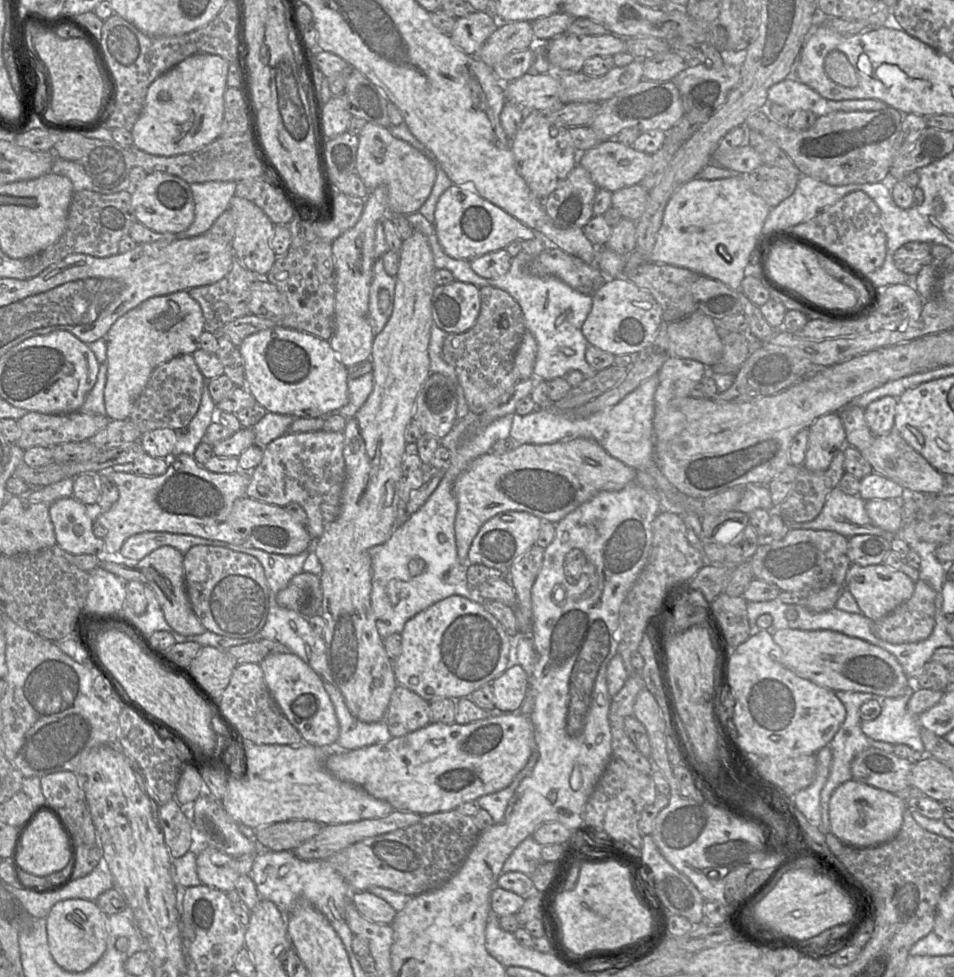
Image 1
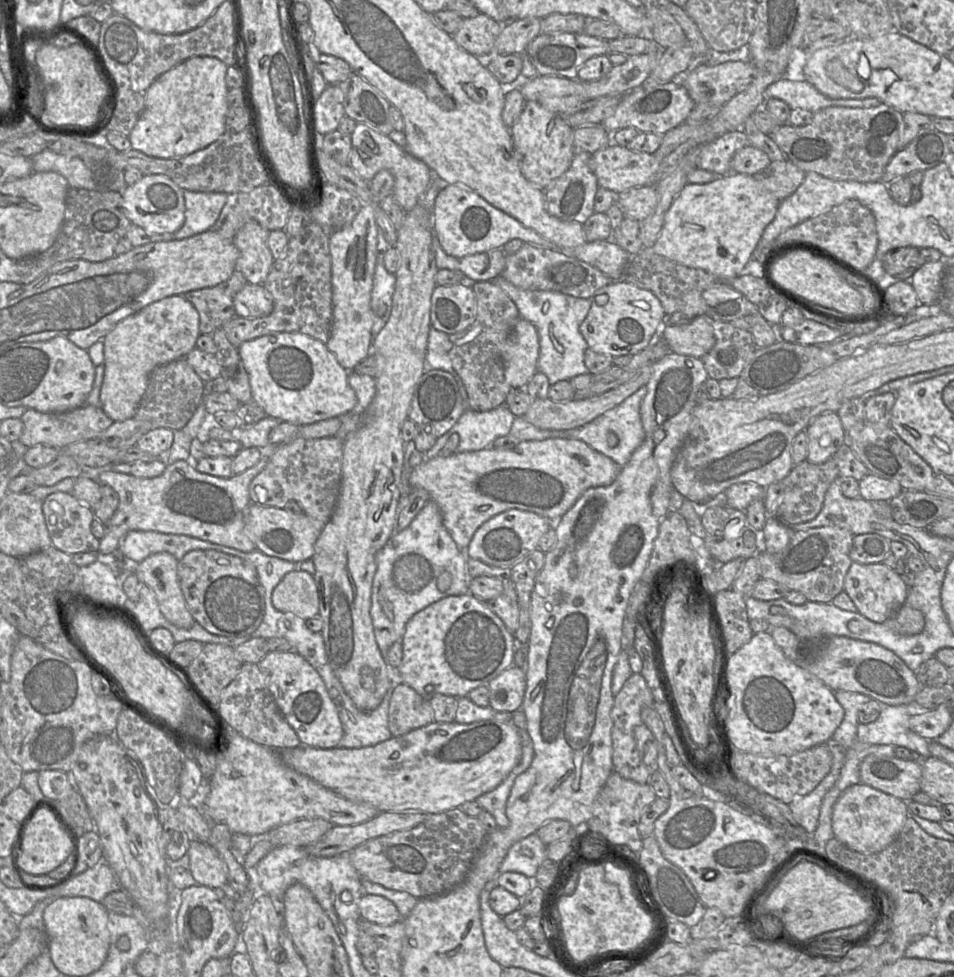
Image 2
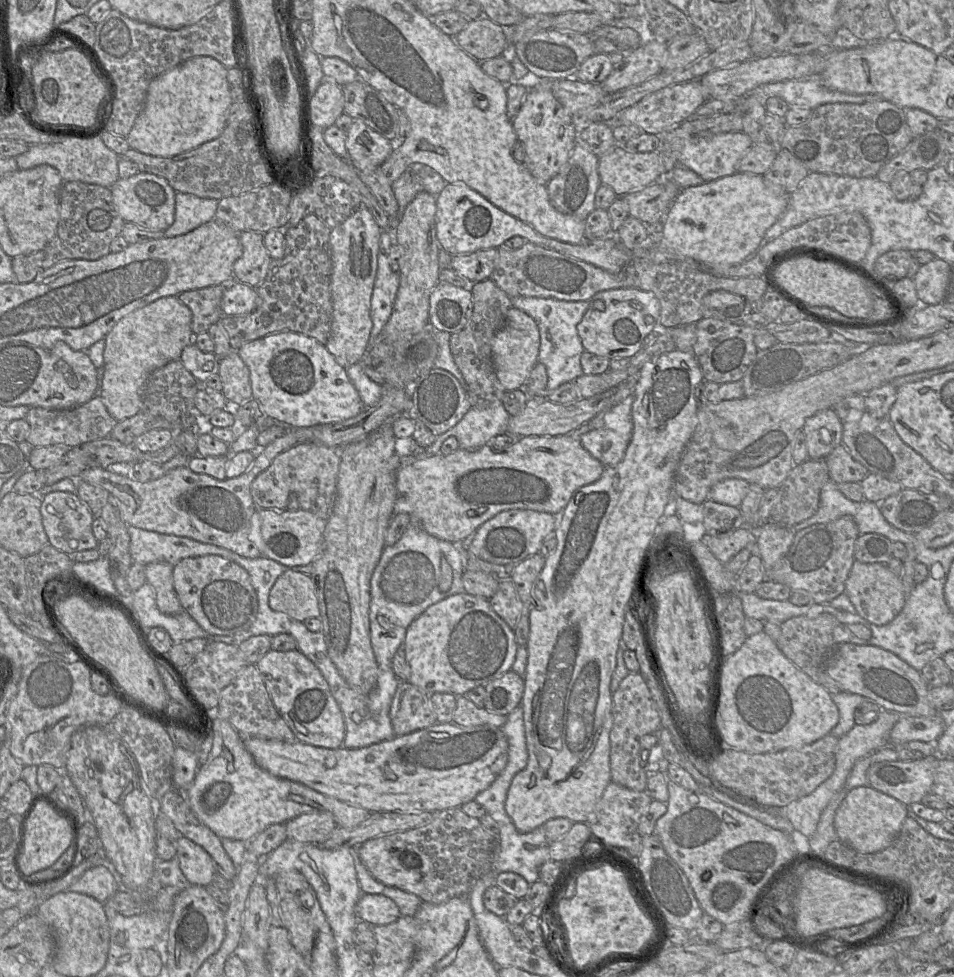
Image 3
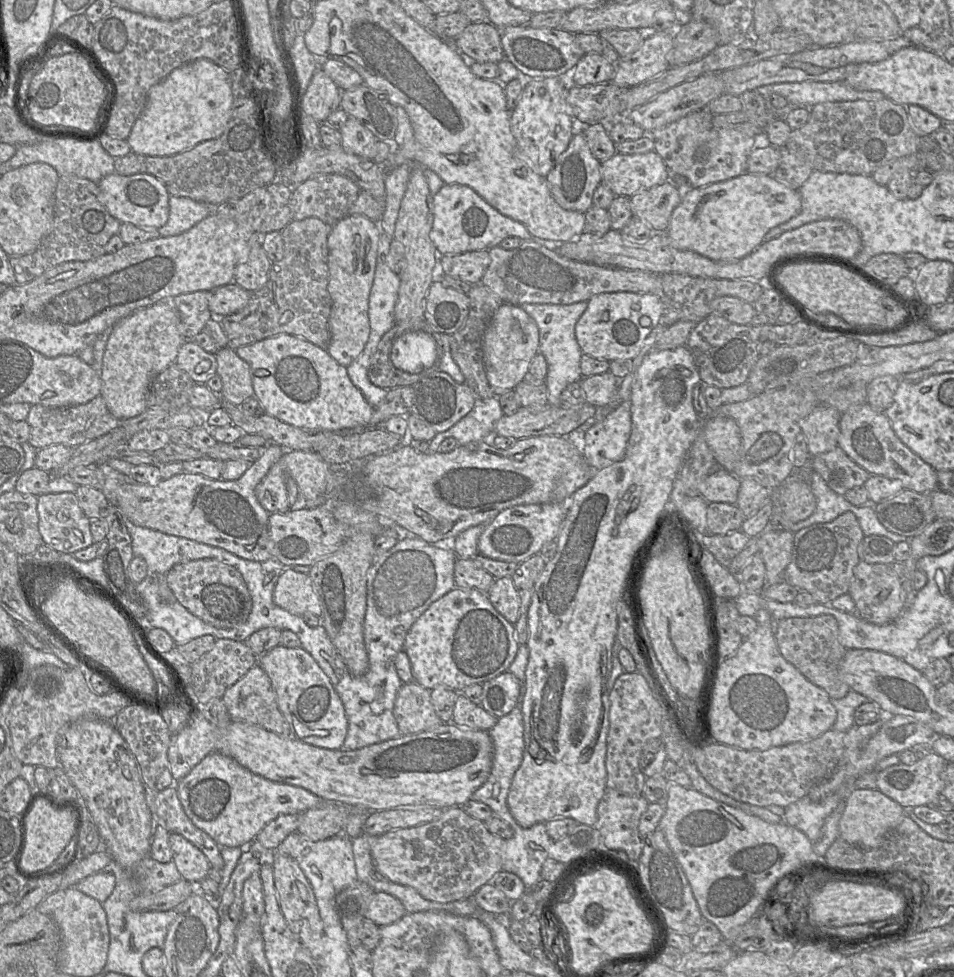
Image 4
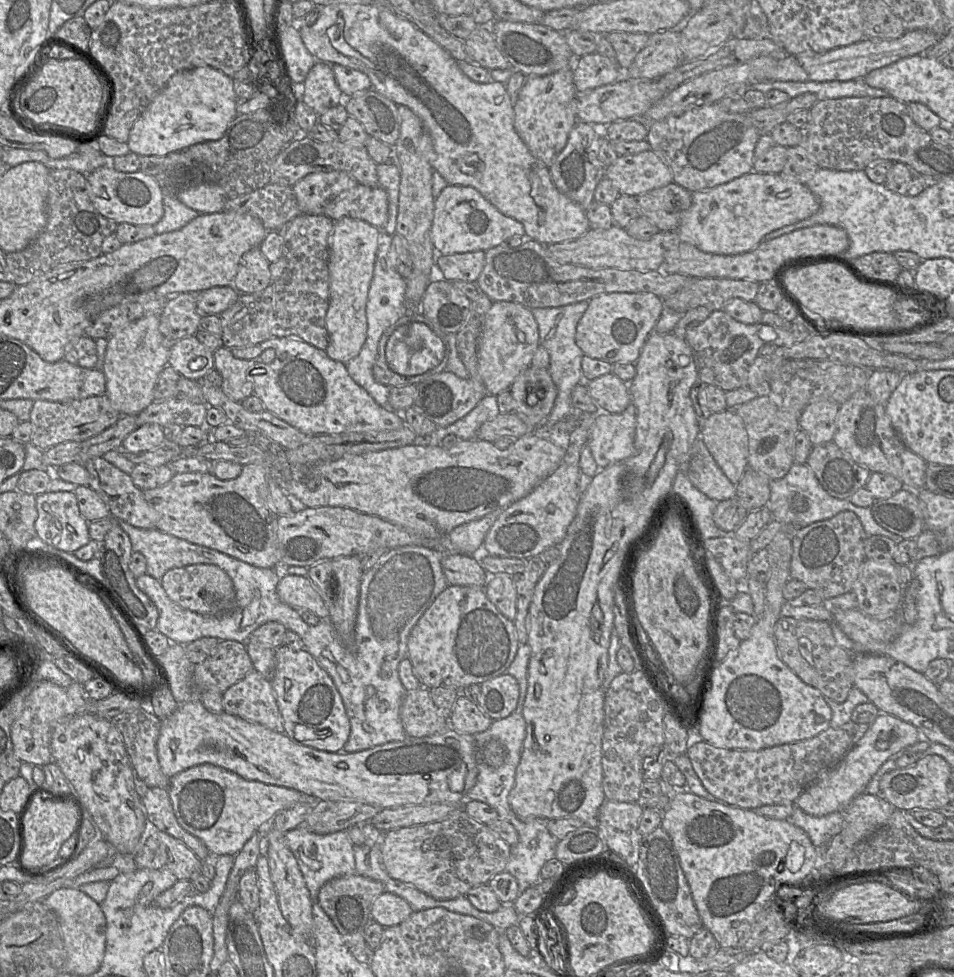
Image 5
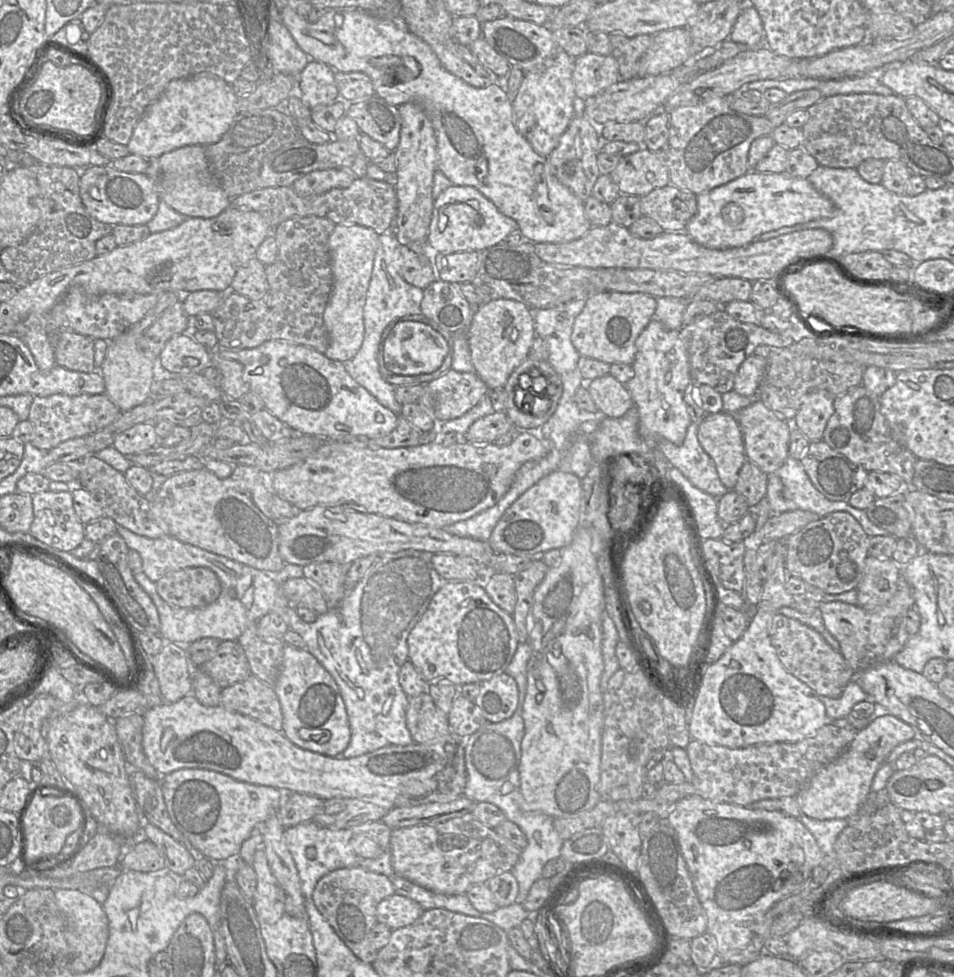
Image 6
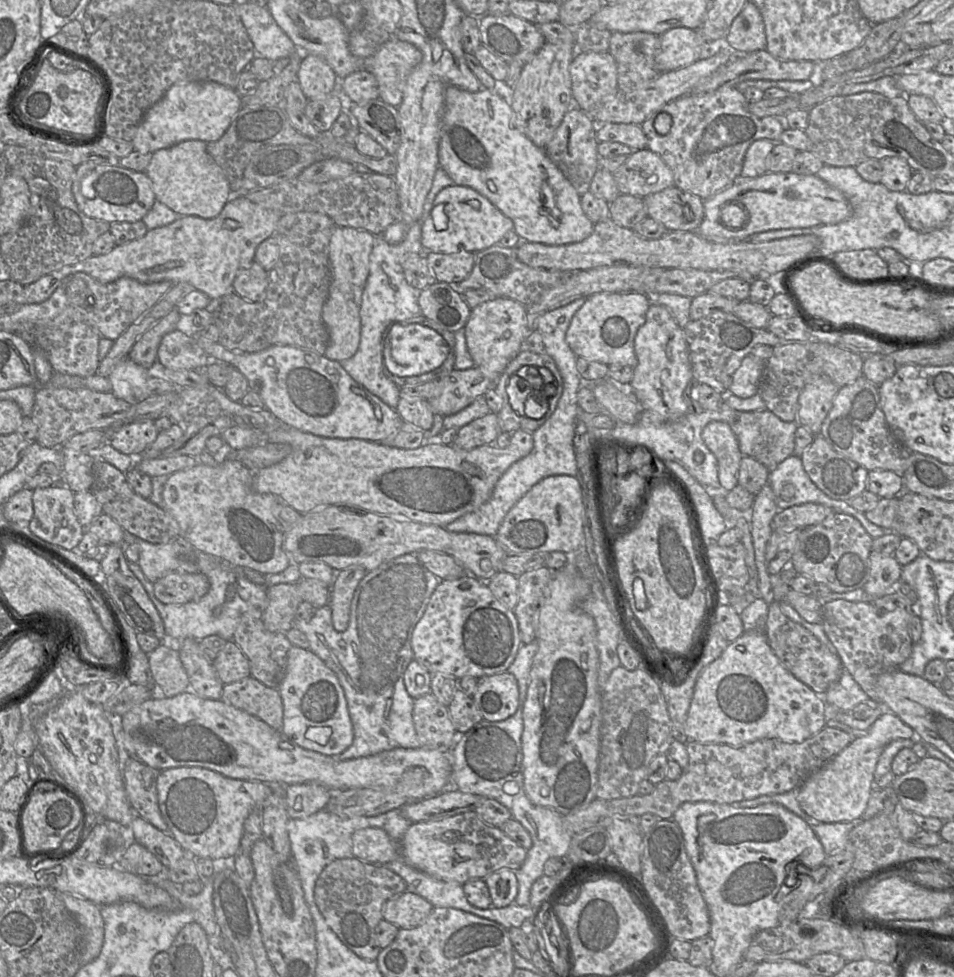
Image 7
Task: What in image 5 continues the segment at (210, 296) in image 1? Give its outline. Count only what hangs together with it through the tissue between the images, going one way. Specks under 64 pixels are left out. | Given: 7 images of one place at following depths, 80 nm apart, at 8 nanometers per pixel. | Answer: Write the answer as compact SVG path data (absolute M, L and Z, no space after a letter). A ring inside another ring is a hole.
M180 293L168 298L160 314L159 331L171 347L178 340L193 336L199 330L201 317L197 309L198 293Z

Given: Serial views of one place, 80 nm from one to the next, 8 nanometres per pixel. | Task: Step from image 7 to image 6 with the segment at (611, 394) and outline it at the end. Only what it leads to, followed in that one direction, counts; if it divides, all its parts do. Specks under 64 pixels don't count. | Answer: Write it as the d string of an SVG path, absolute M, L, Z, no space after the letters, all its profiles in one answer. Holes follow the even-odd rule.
M610 374L585 383L600 414L610 417L622 417L633 406L632 397L626 385Z

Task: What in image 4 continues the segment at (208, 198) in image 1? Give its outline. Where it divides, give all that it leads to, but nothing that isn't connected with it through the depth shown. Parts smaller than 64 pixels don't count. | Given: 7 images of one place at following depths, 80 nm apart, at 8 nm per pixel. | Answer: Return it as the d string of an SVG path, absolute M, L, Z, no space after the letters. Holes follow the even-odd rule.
M169 196L169 218L165 225L158 228L163 237L181 234L213 213L214 208L204 202L188 197Z

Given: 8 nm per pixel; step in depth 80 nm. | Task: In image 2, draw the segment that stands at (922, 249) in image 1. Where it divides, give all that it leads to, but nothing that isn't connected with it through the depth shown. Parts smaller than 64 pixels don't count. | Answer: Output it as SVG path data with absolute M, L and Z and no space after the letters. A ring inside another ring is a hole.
M906 246L900 248L894 248L889 250L883 257L883 268L890 277L889 282L897 282L899 280L910 281L912 275L926 263L920 256L920 248L913 246Z

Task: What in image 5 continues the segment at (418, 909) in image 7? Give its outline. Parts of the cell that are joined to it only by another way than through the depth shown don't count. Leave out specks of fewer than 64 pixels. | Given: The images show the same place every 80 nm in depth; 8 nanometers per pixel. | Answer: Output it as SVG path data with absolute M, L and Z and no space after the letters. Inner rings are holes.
M385 891L373 903L372 919L386 929L403 923L413 912L405 899Z

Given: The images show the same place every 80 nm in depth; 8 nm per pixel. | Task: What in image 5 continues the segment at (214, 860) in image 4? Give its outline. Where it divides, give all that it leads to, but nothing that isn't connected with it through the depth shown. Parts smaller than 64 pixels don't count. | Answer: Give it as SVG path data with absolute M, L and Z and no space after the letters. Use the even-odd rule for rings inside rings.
M148 788L141 799L148 824L185 844L200 860L213 860L205 844L184 830L177 822L167 788Z

